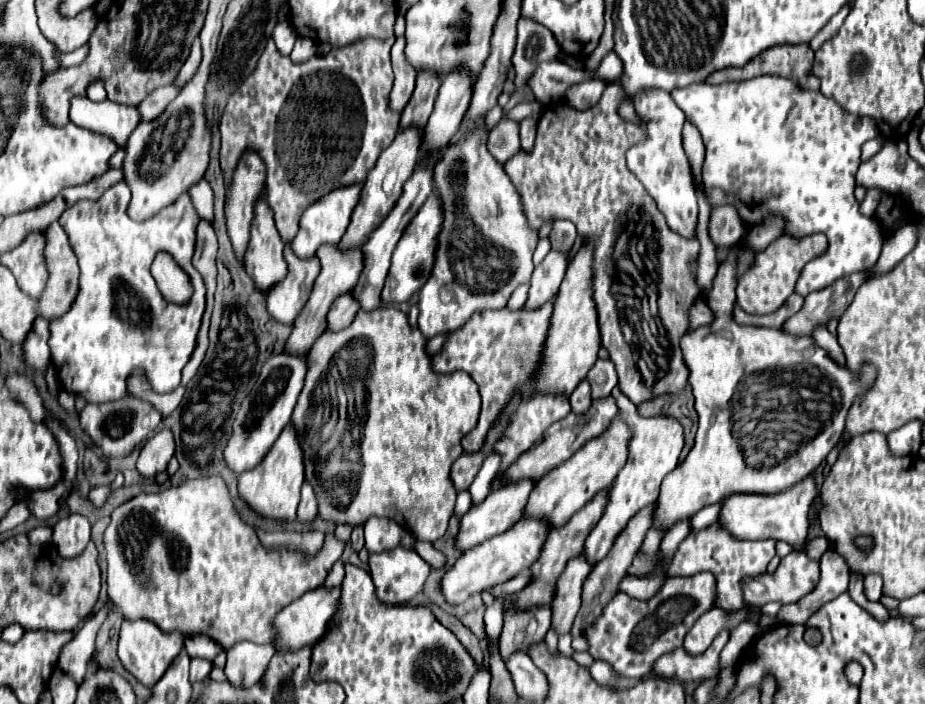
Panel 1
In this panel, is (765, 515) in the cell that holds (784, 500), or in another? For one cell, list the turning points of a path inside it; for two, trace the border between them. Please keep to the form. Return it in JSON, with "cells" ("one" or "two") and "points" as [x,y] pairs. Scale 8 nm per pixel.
{"cells":"one","points":[[768,517]]}

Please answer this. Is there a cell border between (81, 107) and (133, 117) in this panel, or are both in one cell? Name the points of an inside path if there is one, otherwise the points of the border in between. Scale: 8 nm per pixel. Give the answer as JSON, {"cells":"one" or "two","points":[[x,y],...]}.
{"cells":"one","points":[[121,131]]}

